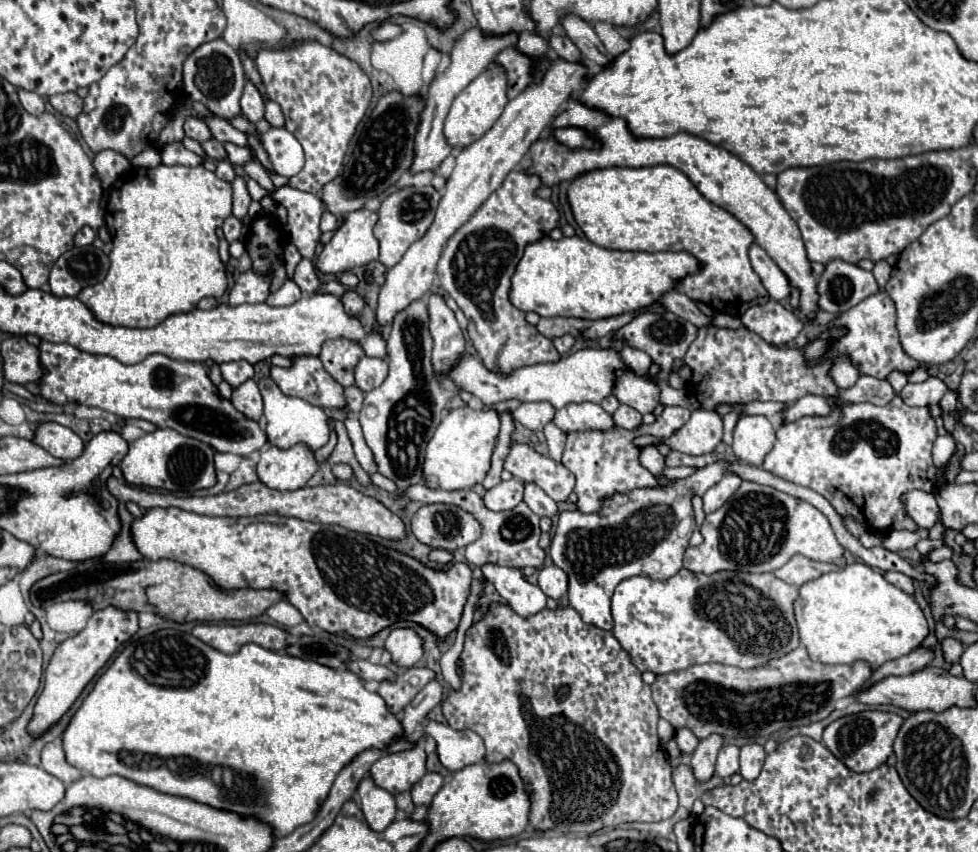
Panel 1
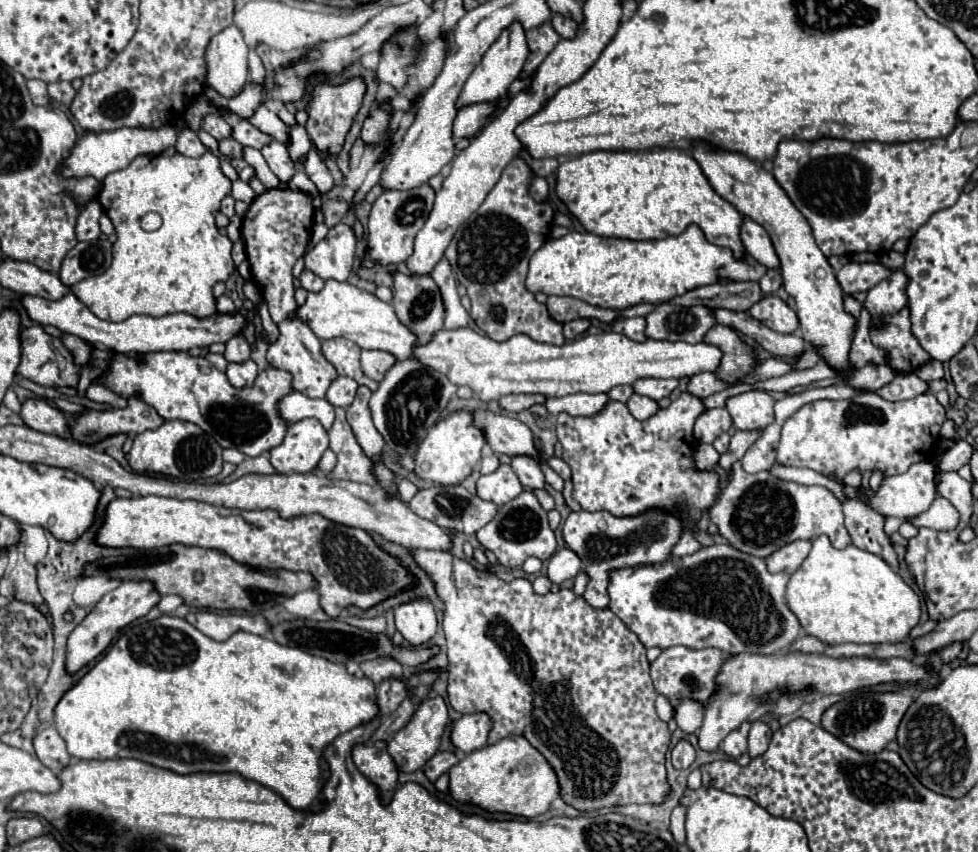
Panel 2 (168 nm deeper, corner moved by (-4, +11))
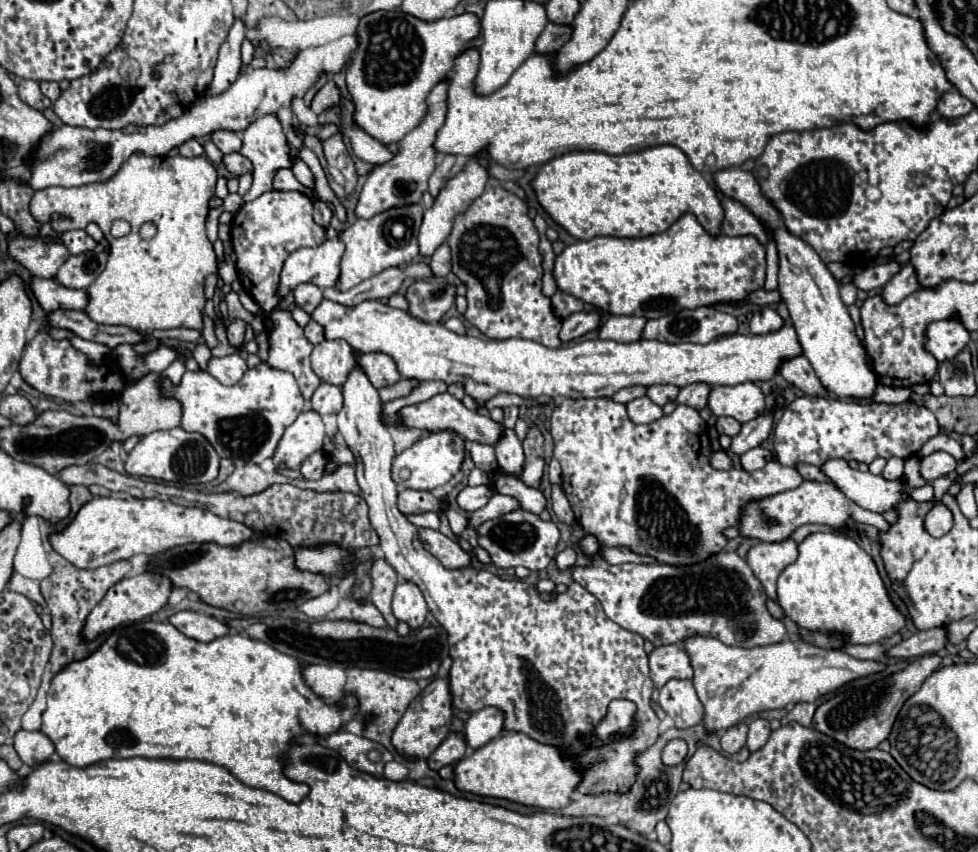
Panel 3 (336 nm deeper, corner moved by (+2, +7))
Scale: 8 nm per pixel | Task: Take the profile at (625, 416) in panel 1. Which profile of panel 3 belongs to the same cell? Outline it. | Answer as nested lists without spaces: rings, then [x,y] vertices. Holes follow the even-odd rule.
[[[647,396],[631,400],[627,404],[627,414],[629,414],[633,424],[649,424],[649,422],[653,422],[653,420],[663,416],[661,408],[657,404],[653,404]]]

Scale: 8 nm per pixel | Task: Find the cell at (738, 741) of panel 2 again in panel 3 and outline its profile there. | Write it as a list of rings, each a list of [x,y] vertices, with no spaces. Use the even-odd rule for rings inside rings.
[[[741,722],[741,724],[733,726],[733,728],[729,728],[721,736],[721,748],[727,754],[737,754],[745,746],[745,740],[747,740],[747,724]]]

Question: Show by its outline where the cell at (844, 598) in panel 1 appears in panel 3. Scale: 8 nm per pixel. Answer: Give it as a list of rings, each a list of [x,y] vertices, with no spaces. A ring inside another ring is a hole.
[[[817,532],[807,536],[799,544],[799,558],[789,564],[777,580],[777,598],[783,612],[799,628],[843,636],[847,644],[875,644],[893,636],[905,626],[905,616],[891,602],[873,558],[851,536],[835,536],[831,532]]]

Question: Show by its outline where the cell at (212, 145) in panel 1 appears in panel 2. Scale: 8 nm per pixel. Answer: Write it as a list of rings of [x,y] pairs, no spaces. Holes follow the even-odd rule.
[[[233,138],[221,140],[219,142],[219,150],[221,150],[221,154],[225,154],[229,158],[243,158],[243,146]]]

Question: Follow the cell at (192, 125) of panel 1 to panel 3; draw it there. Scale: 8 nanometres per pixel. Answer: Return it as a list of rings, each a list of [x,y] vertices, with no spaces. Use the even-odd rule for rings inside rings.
[[[217,130],[215,134],[211,134],[211,142],[223,152],[237,152],[239,150],[239,134],[231,132],[231,130]]]

